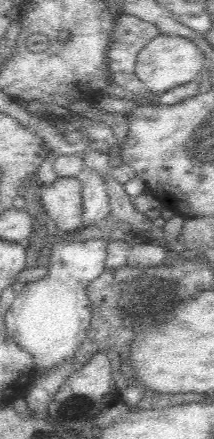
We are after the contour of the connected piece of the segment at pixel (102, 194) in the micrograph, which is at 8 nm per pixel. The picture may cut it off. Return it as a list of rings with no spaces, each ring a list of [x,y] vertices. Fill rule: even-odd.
[[[82,172],[84,192],[84,226],[98,226],[100,220],[110,216],[110,200],[104,180],[96,172]]]

